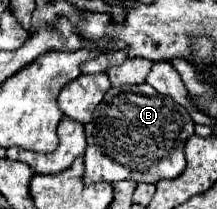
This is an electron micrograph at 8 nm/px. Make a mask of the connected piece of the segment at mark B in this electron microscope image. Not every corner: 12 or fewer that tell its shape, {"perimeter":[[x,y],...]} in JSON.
{"perimeter":[[109,88],[85,124],[85,184],[185,170],[189,110]]}

